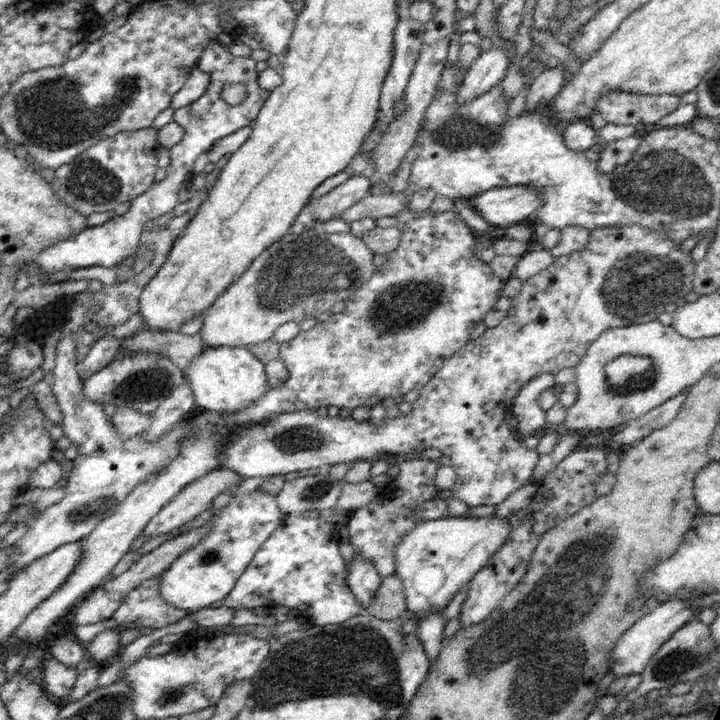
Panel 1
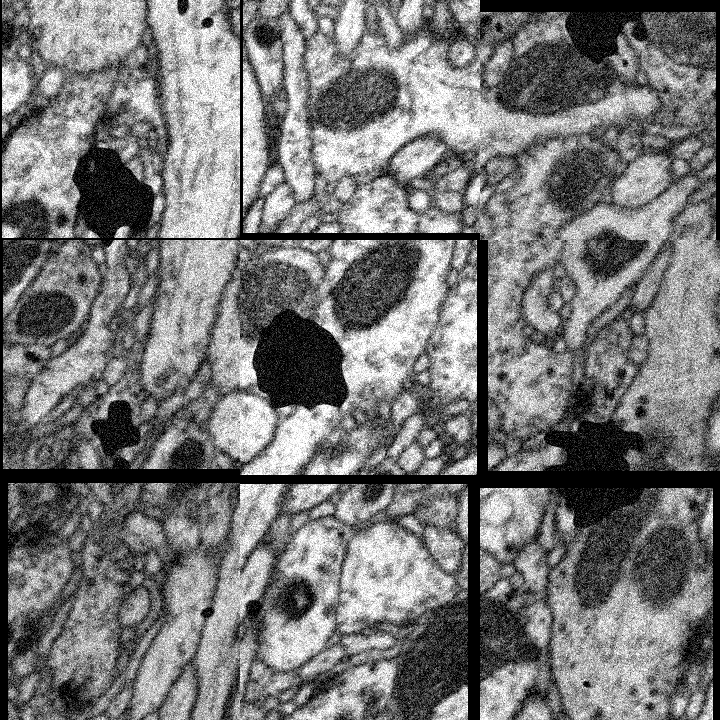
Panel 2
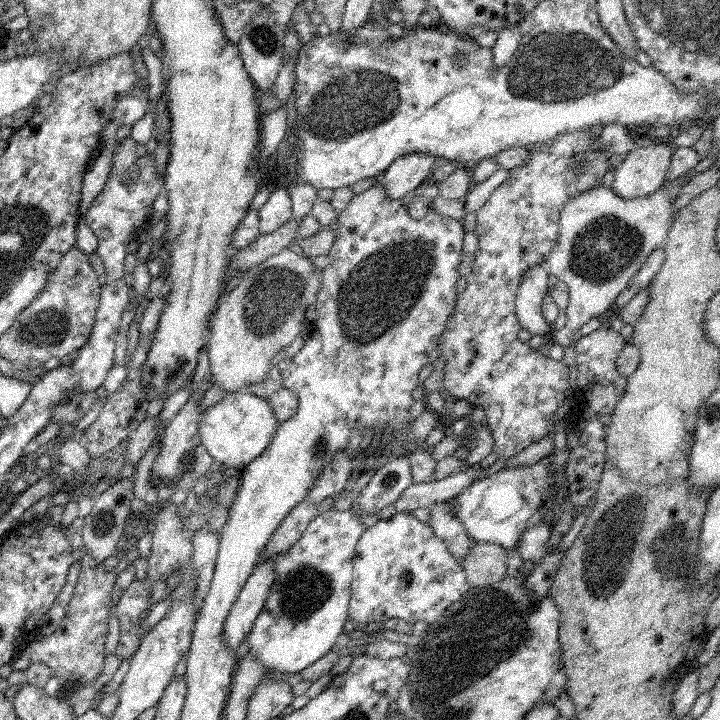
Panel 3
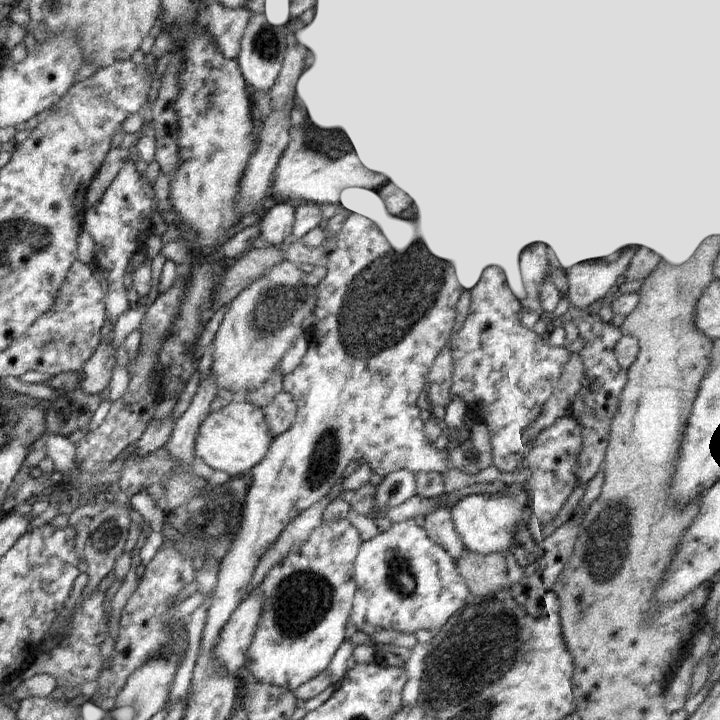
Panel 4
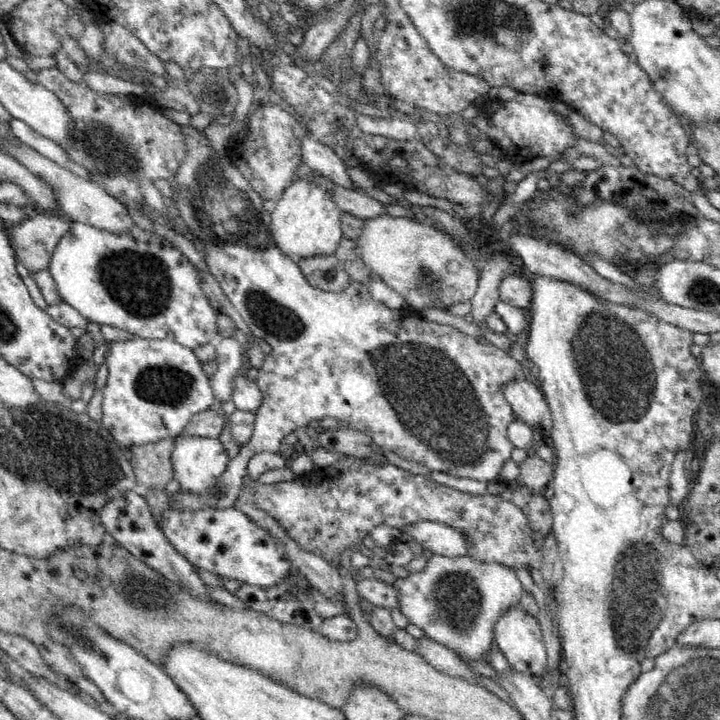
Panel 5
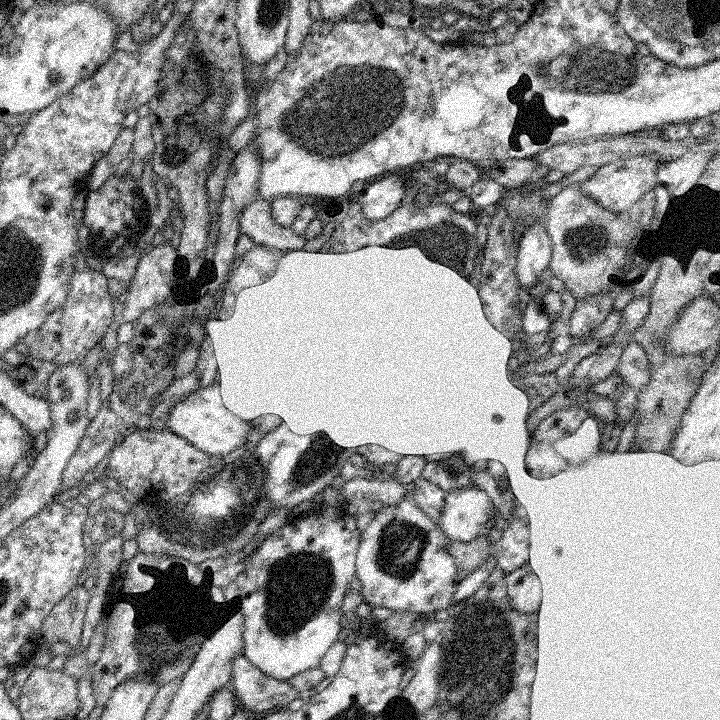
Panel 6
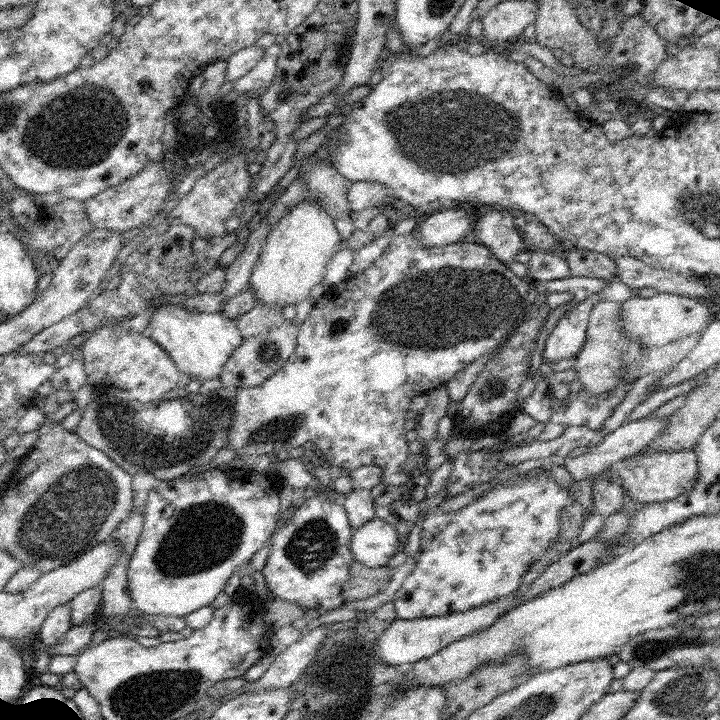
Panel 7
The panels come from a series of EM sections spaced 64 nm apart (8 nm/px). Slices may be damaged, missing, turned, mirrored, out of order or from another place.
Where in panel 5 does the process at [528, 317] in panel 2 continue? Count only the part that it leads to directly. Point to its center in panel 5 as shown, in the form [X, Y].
[446, 542]

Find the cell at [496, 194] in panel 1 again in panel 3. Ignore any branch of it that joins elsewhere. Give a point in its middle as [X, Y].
[406, 174]

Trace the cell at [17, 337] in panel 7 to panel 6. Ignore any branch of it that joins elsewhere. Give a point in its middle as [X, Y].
[68, 388]

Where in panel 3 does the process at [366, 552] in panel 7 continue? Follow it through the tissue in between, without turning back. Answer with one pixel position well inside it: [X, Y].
[499, 510]

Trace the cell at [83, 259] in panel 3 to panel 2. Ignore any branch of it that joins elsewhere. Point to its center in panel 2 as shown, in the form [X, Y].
[59, 304]

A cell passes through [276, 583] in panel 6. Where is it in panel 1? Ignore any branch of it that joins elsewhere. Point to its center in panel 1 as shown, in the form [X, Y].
[204, 576]

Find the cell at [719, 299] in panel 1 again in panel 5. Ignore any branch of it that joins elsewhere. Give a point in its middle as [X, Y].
[518, 636]

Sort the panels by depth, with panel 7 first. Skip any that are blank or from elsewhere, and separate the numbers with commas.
7, 6, 5, 4, 3, 2, 1

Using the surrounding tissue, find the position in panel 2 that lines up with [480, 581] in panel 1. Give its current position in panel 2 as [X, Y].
[558, 512]

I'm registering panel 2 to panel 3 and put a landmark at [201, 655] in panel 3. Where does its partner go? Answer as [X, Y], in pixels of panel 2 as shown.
[209, 658]

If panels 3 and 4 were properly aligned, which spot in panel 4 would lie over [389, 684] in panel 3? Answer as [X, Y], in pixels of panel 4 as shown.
[390, 696]

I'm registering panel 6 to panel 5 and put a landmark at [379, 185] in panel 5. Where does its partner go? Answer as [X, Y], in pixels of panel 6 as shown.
[184, 354]

